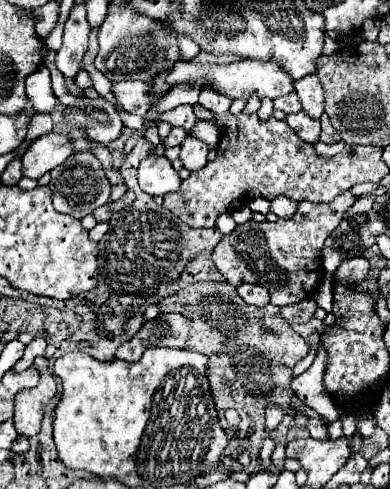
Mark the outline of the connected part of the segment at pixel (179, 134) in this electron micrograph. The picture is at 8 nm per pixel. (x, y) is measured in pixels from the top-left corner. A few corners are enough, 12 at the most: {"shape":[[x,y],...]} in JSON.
{"shape":[[174,126],[162,144],[164,148],[180,146],[186,130]]}

